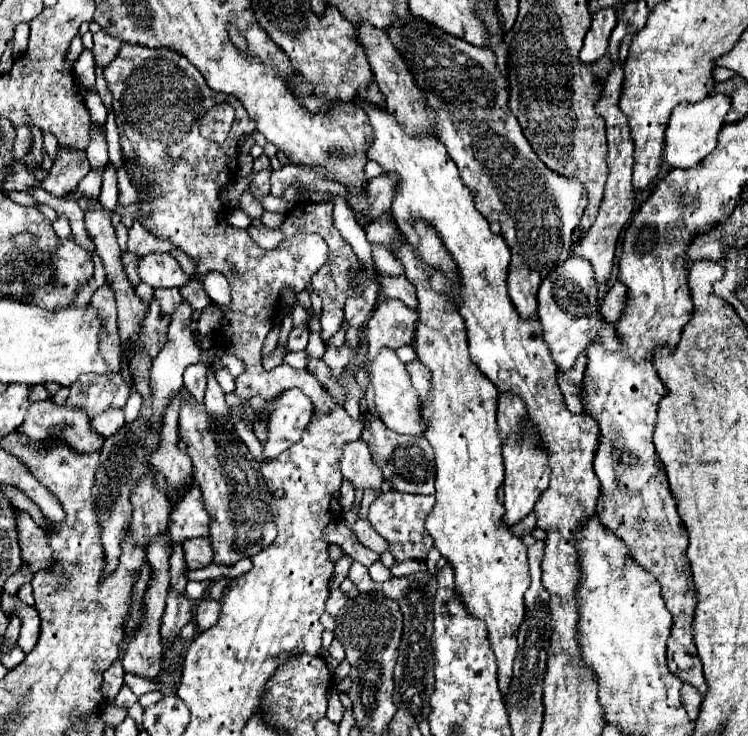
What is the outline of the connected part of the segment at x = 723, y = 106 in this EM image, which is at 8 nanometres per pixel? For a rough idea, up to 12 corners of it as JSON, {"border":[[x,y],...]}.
{"border":[[730,96],[678,104],[666,162],[690,168],[716,148]]}

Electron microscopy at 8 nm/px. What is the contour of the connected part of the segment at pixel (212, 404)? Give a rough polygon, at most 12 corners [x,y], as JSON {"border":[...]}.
{"border":[[208,376],[204,406],[208,414],[228,416],[230,406],[214,376]]}

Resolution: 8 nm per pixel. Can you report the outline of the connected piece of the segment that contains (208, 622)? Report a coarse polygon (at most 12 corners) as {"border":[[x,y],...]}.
{"border":[[202,600],[196,612],[198,630],[218,622],[220,602]]}

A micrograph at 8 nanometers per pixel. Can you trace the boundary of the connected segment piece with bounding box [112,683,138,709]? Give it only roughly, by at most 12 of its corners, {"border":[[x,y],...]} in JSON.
{"border":[[124,683],[112,705],[130,708],[138,697]]}

